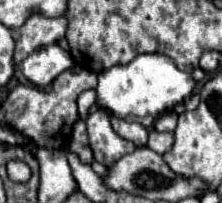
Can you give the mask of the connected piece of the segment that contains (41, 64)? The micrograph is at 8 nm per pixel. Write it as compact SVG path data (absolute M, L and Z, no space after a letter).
M48 45L48 47L40 47L34 53L30 53L24 61L22 61L22 75L38 85L38 87L46 87L50 85L62 71L70 69L74 65L72 57L68 51L64 51L60 45Z

